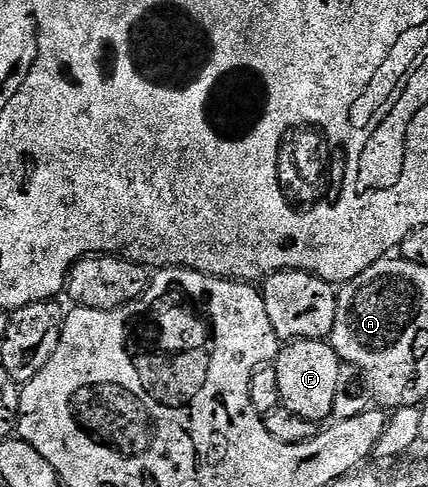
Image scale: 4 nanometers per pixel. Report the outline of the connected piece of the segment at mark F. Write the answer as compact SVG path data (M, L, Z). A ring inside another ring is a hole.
M296 339L279 350L272 366L279 382L281 406L294 415L318 423L332 416L332 401L336 401L336 385L344 375L344 364L329 342L321 339Z

